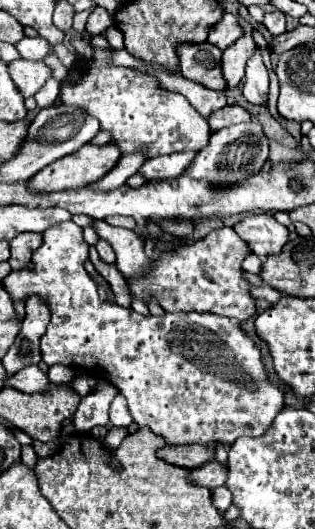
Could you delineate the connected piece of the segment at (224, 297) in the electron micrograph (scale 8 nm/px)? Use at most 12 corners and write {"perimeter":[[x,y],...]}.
{"perimeter":[[232,227],[164,253],[130,281],[164,311],[256,313]]}

